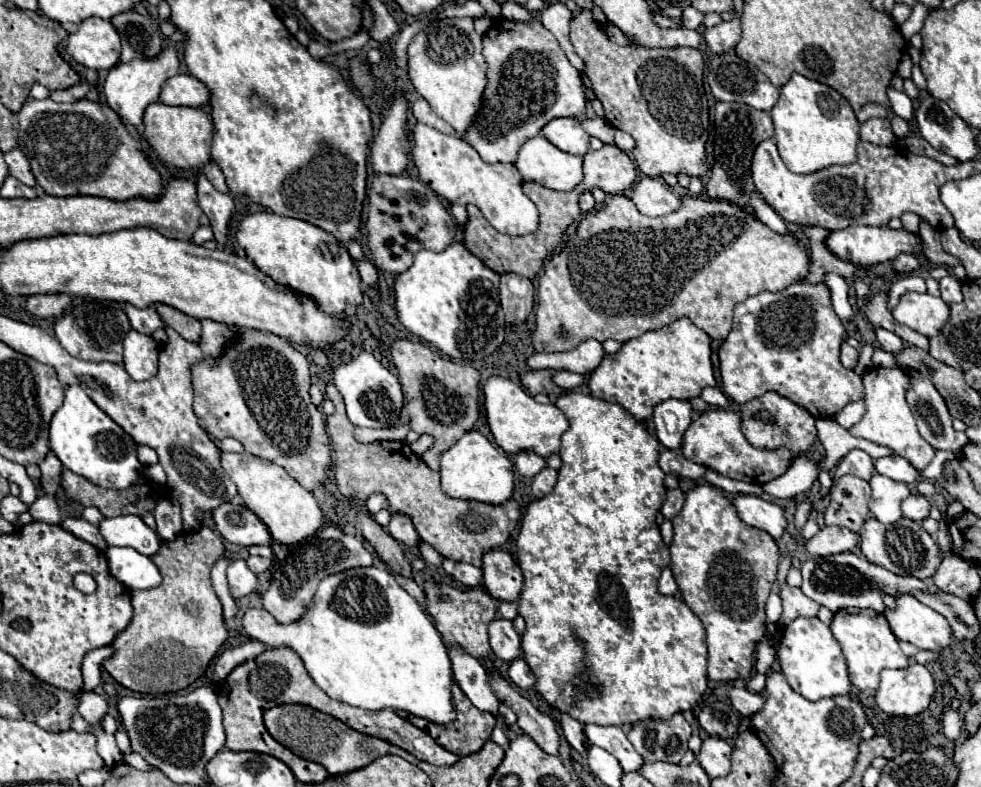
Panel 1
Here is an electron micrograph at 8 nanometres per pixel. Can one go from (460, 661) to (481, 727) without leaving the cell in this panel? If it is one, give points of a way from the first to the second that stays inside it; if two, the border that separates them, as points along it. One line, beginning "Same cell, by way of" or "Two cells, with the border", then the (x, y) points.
Two cells, with the border (454, 682), (457, 682), (461, 691), (465, 693), (469, 701), (477, 709), (496, 716)

